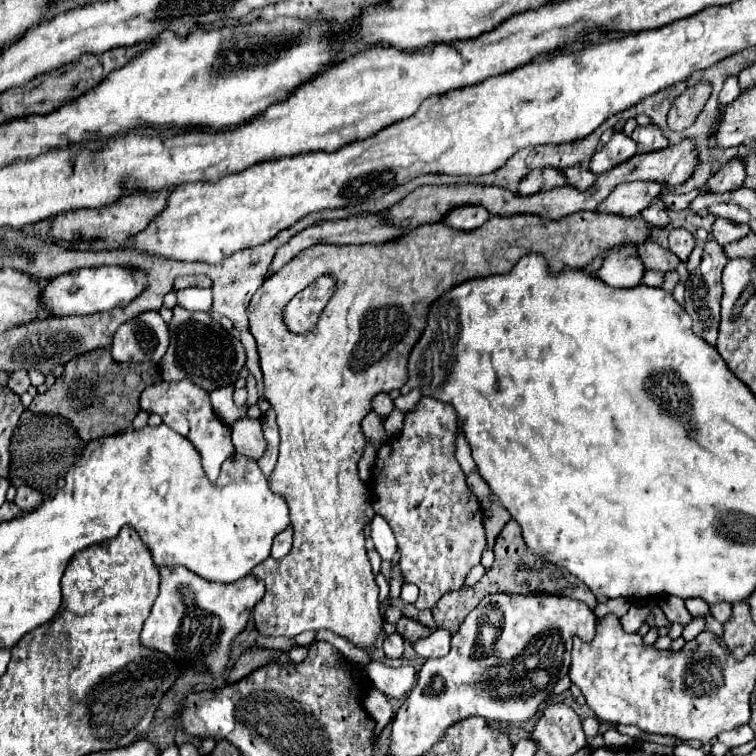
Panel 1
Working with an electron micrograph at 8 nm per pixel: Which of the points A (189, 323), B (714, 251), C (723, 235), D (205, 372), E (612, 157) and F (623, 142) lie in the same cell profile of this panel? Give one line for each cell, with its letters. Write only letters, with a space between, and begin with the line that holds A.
A D
B
C
E F

